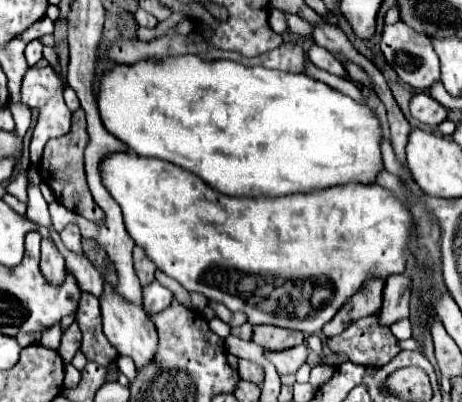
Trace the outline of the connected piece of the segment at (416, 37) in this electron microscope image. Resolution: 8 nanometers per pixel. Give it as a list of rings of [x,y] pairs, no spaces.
[[[398,21],[394,25],[384,25],[380,49],[382,49],[388,65],[398,73],[398,77],[404,83],[412,85],[414,89],[430,91],[430,87],[440,81],[440,59],[438,59],[434,47],[432,47],[430,39],[420,35],[420,33],[416,33],[416,31],[412,31],[402,21]]]

